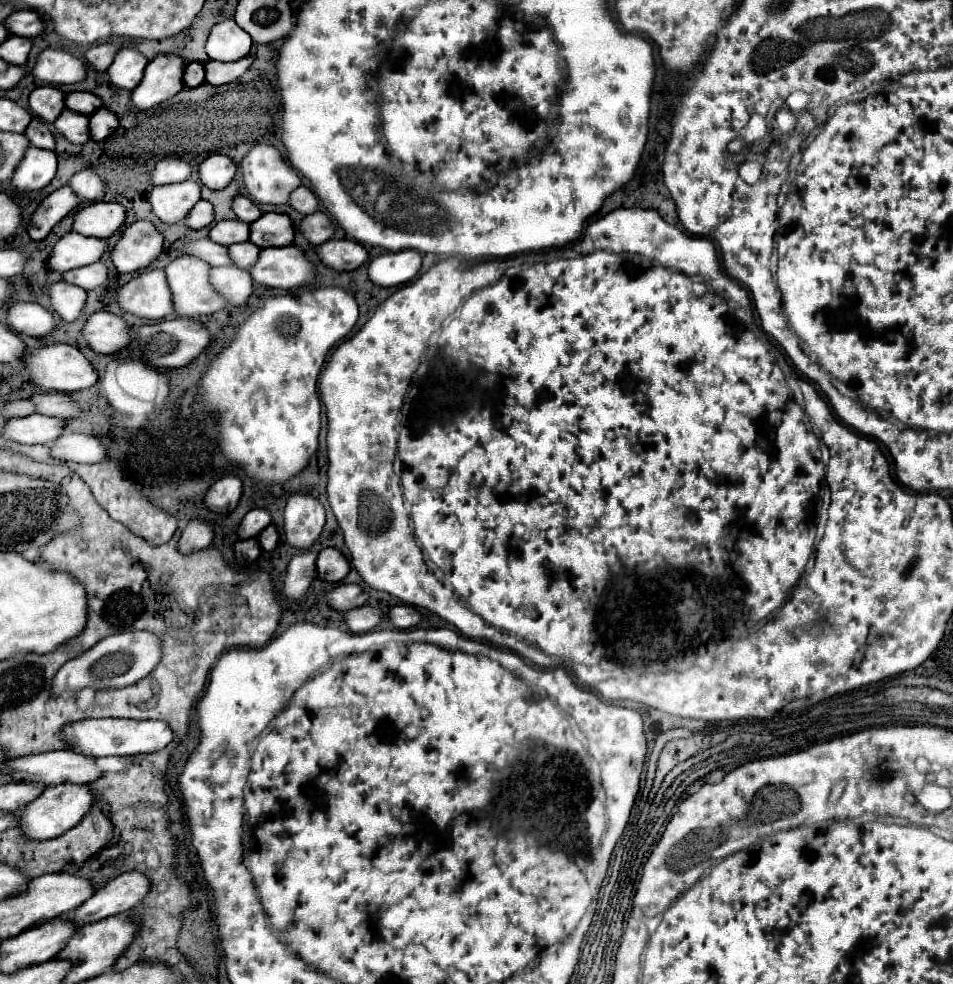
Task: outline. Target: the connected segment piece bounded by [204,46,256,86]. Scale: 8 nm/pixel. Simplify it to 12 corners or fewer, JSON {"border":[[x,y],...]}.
{"border":[[252,54],[236,62],[206,62],[206,82],[228,84],[242,76],[254,60]]}

